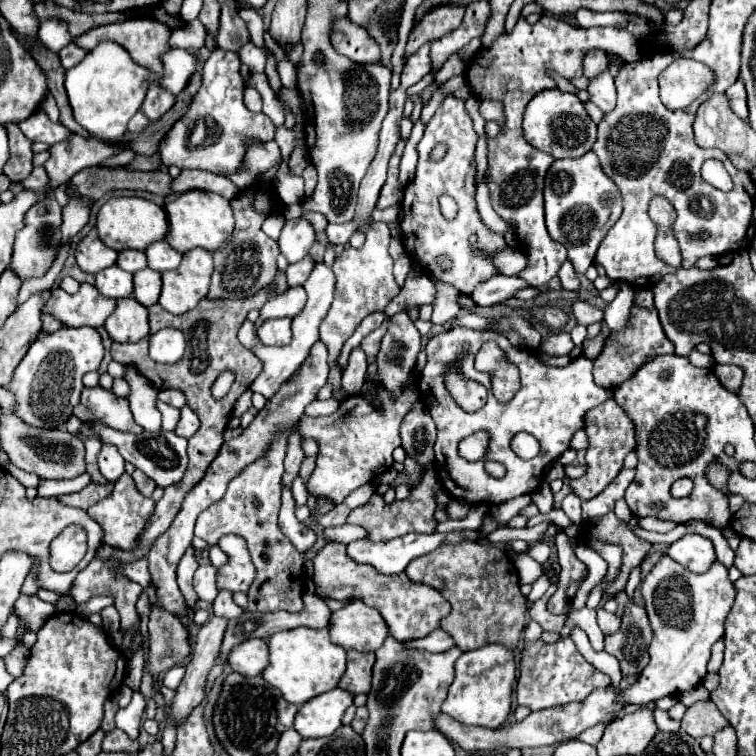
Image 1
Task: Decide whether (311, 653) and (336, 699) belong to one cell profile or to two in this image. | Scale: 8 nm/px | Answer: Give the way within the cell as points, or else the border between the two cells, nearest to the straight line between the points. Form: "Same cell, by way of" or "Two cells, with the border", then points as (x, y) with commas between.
Two cells, with the border (299, 706), (313, 699), (316, 695), (331, 691), (338, 686)

